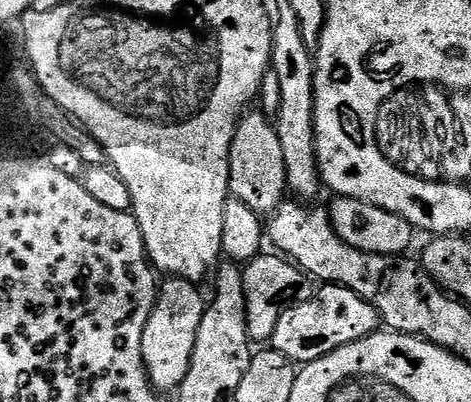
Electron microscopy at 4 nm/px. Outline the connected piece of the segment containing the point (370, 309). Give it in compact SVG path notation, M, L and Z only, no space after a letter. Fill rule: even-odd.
M322 285L319 288L309 297L287 307L280 321L276 321L273 350L288 357L295 365L316 361L344 345L352 345L352 341L360 341L376 333L383 326L378 308L352 289L333 285Z

